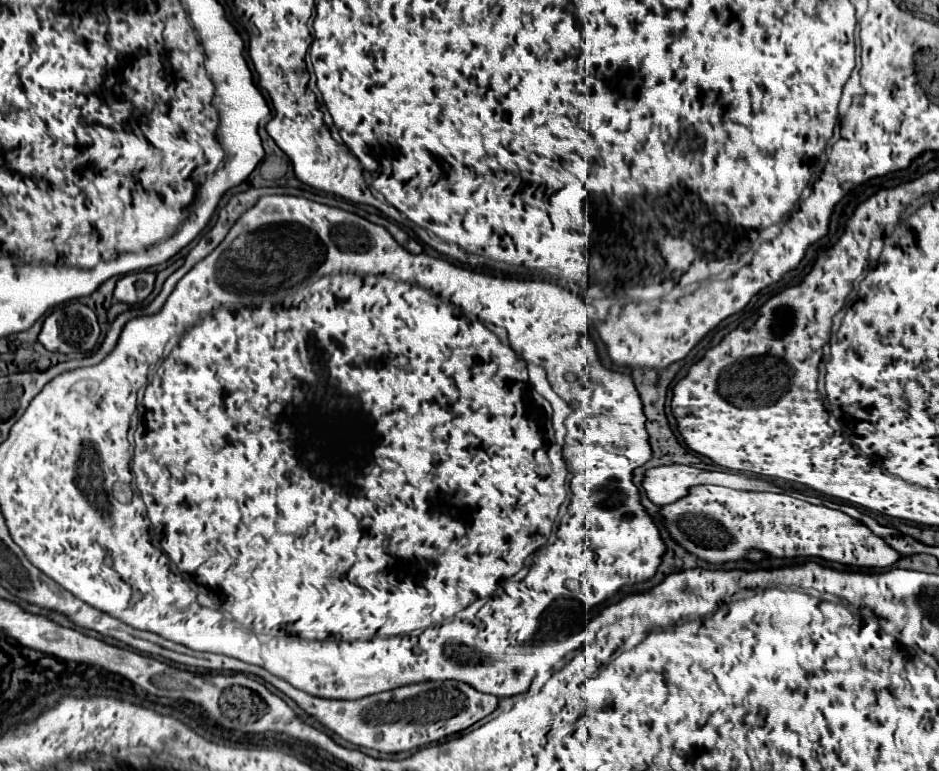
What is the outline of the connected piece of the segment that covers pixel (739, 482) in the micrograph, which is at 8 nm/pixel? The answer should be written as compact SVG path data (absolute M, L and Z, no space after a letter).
M661 465L661 467L651 467L645 471L645 479L643 479L643 489L645 489L645 495L651 503L655 505L667 505L667 503L673 503L681 497L687 495L687 489L693 487L693 485L725 485L725 487L733 487L733 489L747 489L747 491L769 491L775 493L783 493L795 498L807 501L814 505L822 505L824 499L820 496L808 496L793 489L783 489L765 481L765 479L755 479L755 477L747 477L743 473L729 473L729 471L705 471L705 469L699 469L699 467L693 467L693 465Z

